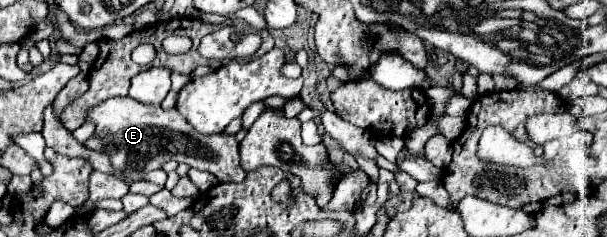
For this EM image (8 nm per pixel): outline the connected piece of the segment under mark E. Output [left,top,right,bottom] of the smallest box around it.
[88,98,240,182]

